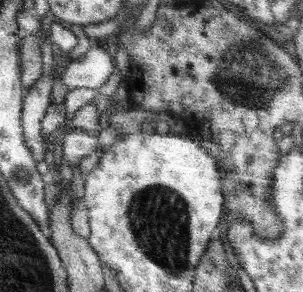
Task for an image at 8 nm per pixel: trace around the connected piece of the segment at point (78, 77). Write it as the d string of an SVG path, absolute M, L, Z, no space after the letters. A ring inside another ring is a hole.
M94 42L91 49L80 59L71 61L65 75L65 84L71 91L79 88L99 90L117 71L117 59L103 43Z

